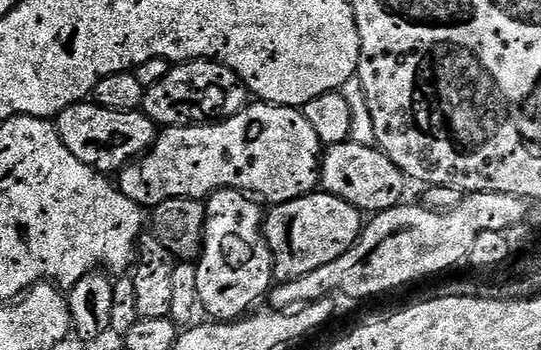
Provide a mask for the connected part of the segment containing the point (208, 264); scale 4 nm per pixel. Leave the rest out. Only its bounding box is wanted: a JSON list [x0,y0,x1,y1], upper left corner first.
[196,189,275,323]

